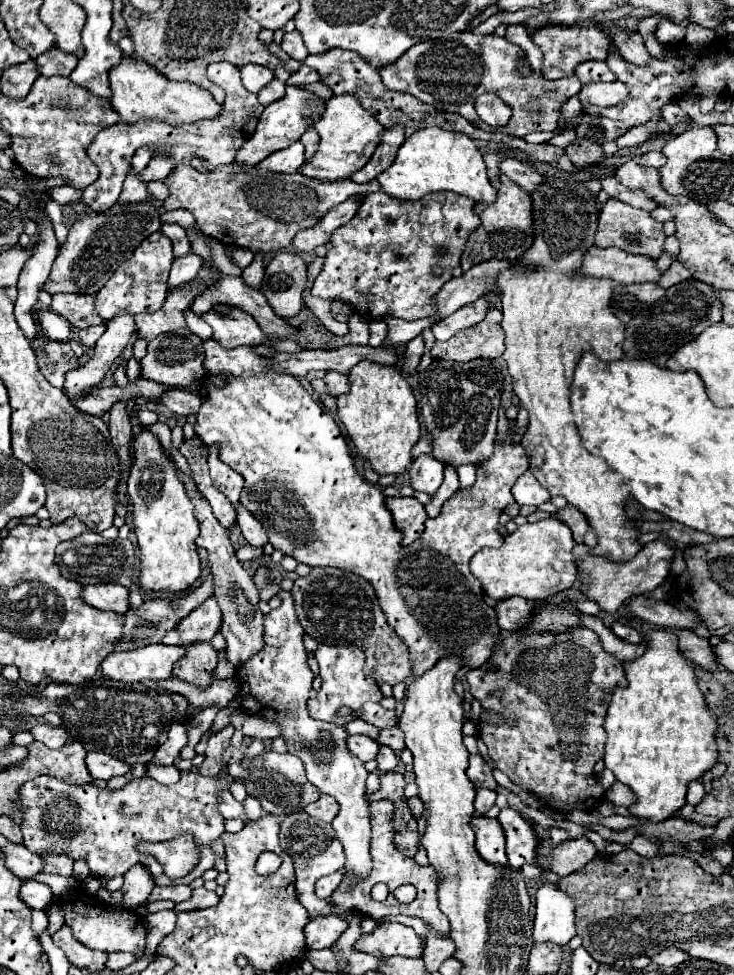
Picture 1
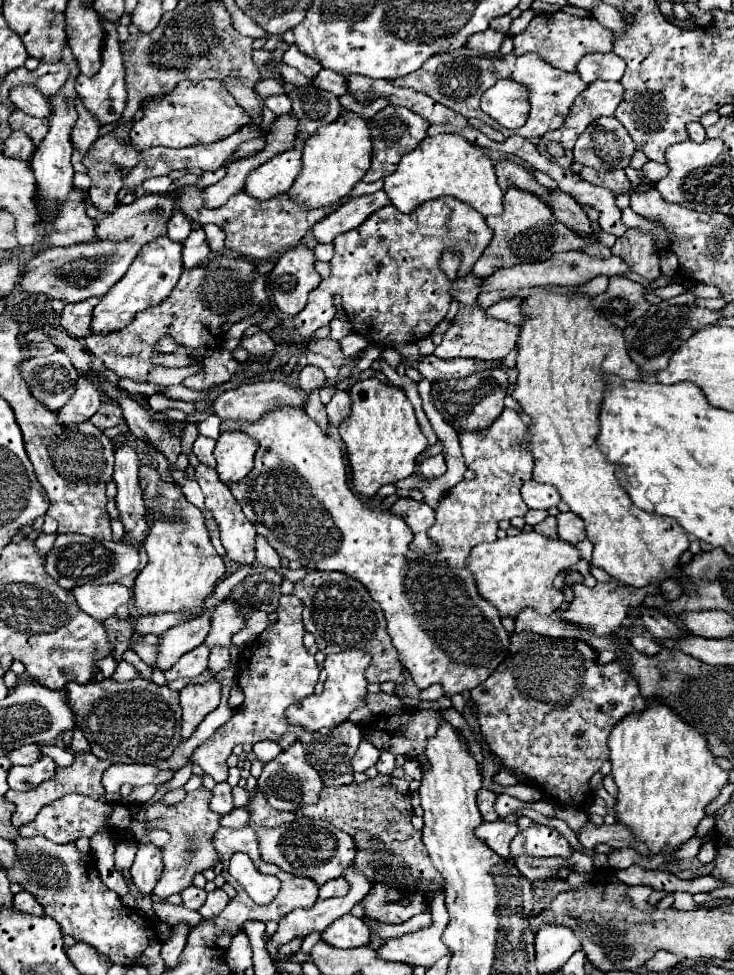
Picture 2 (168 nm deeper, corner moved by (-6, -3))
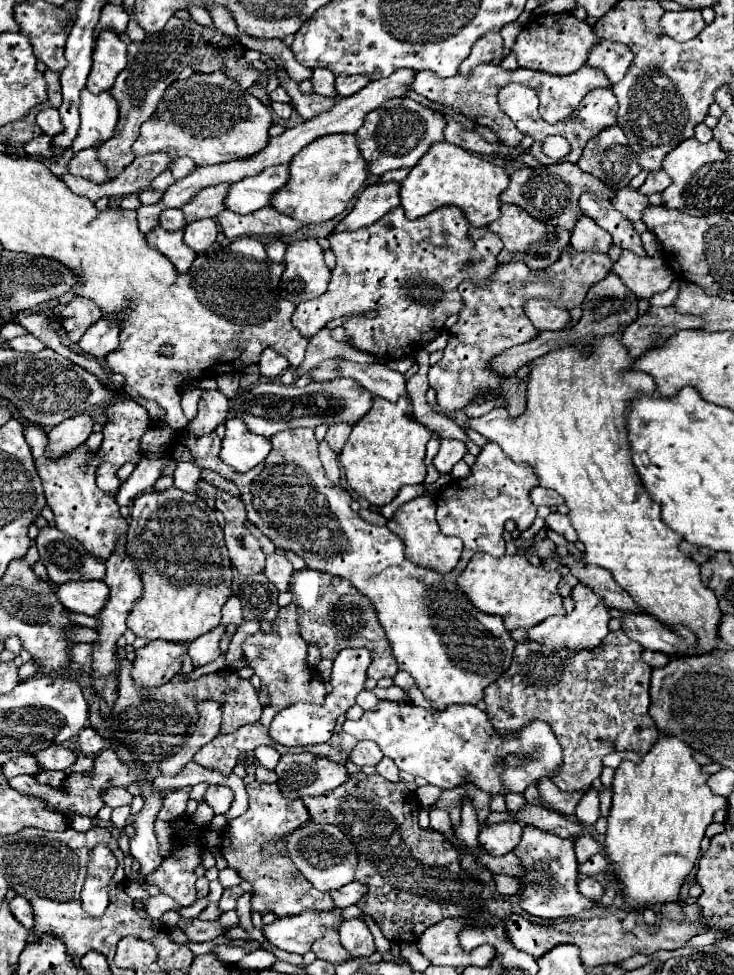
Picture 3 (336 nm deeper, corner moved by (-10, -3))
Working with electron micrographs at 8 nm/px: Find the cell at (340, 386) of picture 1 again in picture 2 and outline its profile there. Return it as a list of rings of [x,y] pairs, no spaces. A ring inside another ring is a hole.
[[[336,391],[334,397],[330,399],[330,403],[326,405],[326,413],[328,419],[338,425],[346,415],[350,415],[350,395],[348,391]]]

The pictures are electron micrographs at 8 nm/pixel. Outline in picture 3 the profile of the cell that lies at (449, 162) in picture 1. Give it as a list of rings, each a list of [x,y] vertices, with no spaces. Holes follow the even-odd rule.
[[[446,141],[434,143],[428,153],[412,167],[410,175],[402,181],[400,199],[408,219],[418,219],[434,209],[454,205],[462,209],[472,227],[486,227],[500,217],[500,195],[508,189],[510,177],[498,165],[484,161],[480,155],[450,145]]]

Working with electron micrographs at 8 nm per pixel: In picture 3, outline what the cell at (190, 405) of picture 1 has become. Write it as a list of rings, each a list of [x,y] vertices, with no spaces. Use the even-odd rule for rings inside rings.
[[[338,377],[328,383],[308,383],[304,389],[296,385],[282,385],[276,381],[258,383],[248,389],[240,403],[234,407],[234,415],[240,417],[248,429],[256,435],[272,437],[278,431],[292,427],[318,427],[318,425],[336,425],[340,421],[356,425],[372,407],[374,395],[368,393],[358,381],[348,377]]]

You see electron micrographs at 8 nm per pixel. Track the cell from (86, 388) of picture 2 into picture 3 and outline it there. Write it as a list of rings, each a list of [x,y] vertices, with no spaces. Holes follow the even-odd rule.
[[[80,413],[76,417],[62,421],[62,425],[56,425],[54,429],[50,429],[46,457],[60,459],[72,453],[76,447],[84,445],[92,433],[92,425],[94,425],[92,417],[88,413]]]

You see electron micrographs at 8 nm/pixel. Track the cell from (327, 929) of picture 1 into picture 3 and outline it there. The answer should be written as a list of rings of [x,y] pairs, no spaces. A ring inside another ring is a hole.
[[[358,917],[348,919],[340,925],[338,931],[340,931],[340,941],[342,941],[344,949],[348,949],[348,953],[352,953],[354,959],[370,957],[376,951],[374,937],[362,919],[358,919]]]

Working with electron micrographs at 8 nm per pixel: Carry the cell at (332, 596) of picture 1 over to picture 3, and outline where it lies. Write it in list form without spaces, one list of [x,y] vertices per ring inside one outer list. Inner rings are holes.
[[[302,569],[294,571],[292,575],[290,593],[294,597],[292,603],[298,607],[300,635],[306,643],[318,645],[322,659],[334,661],[338,653],[346,647],[364,647],[372,653],[372,665],[368,667],[368,677],[378,681],[382,677],[394,677],[398,673],[398,663],[392,655],[392,647],[386,639],[386,633],[378,623],[372,603],[350,581],[322,571]]]

